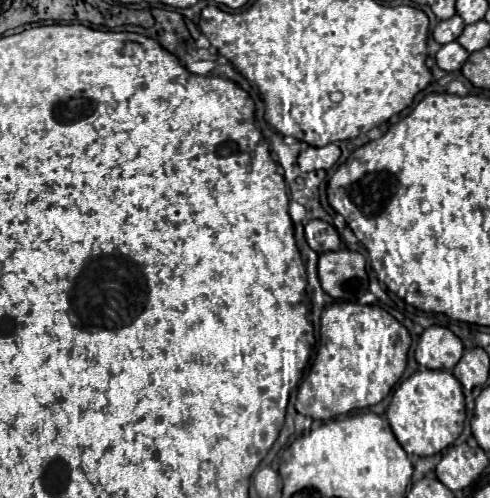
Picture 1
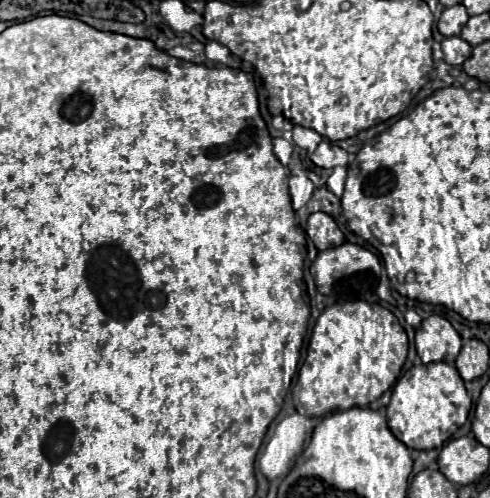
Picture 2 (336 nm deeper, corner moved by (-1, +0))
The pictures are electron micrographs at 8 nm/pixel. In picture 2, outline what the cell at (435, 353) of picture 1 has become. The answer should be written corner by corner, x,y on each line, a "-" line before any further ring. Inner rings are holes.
429,316
417,328
415,348
425,364
447,362
449,366
453,366
461,350
461,336
449,324
449,320
441,316

